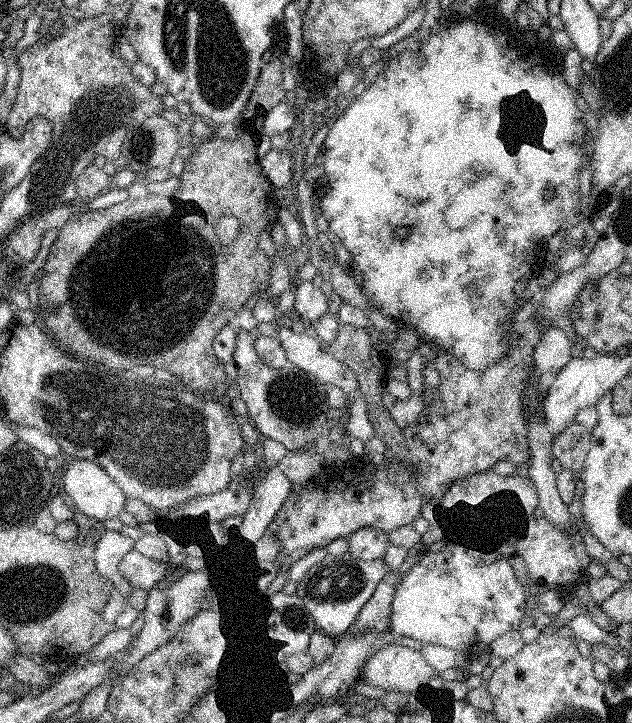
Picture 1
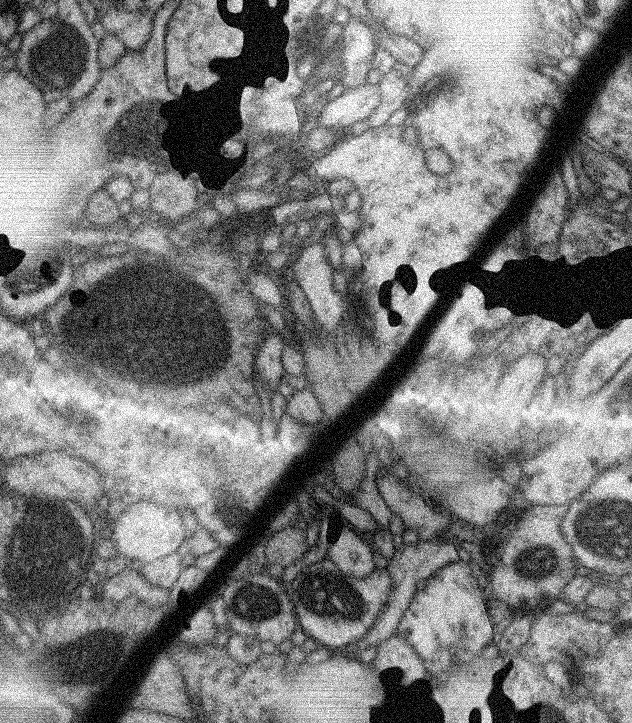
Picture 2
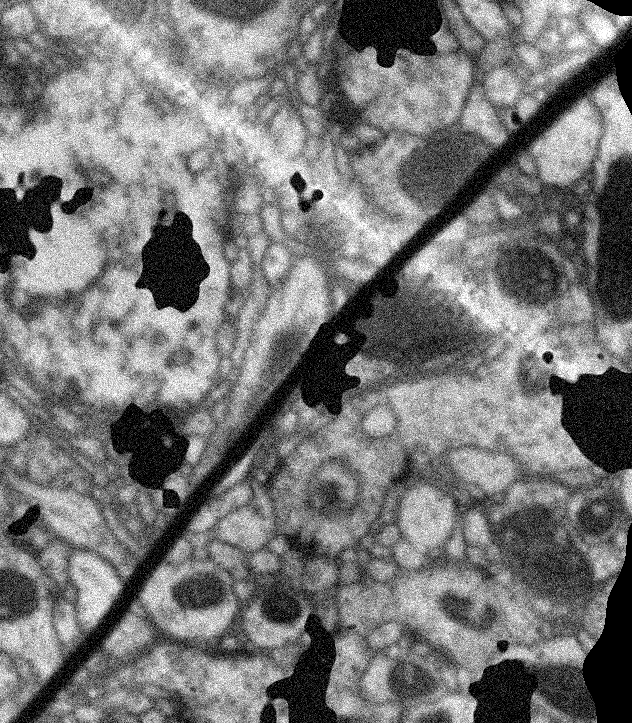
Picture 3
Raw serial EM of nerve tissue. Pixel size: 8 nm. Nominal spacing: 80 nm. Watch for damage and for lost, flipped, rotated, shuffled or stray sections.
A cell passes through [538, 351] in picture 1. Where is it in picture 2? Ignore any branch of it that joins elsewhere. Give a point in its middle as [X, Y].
[520, 383]

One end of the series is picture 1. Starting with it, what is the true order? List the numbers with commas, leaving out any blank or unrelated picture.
1, 2, 3

